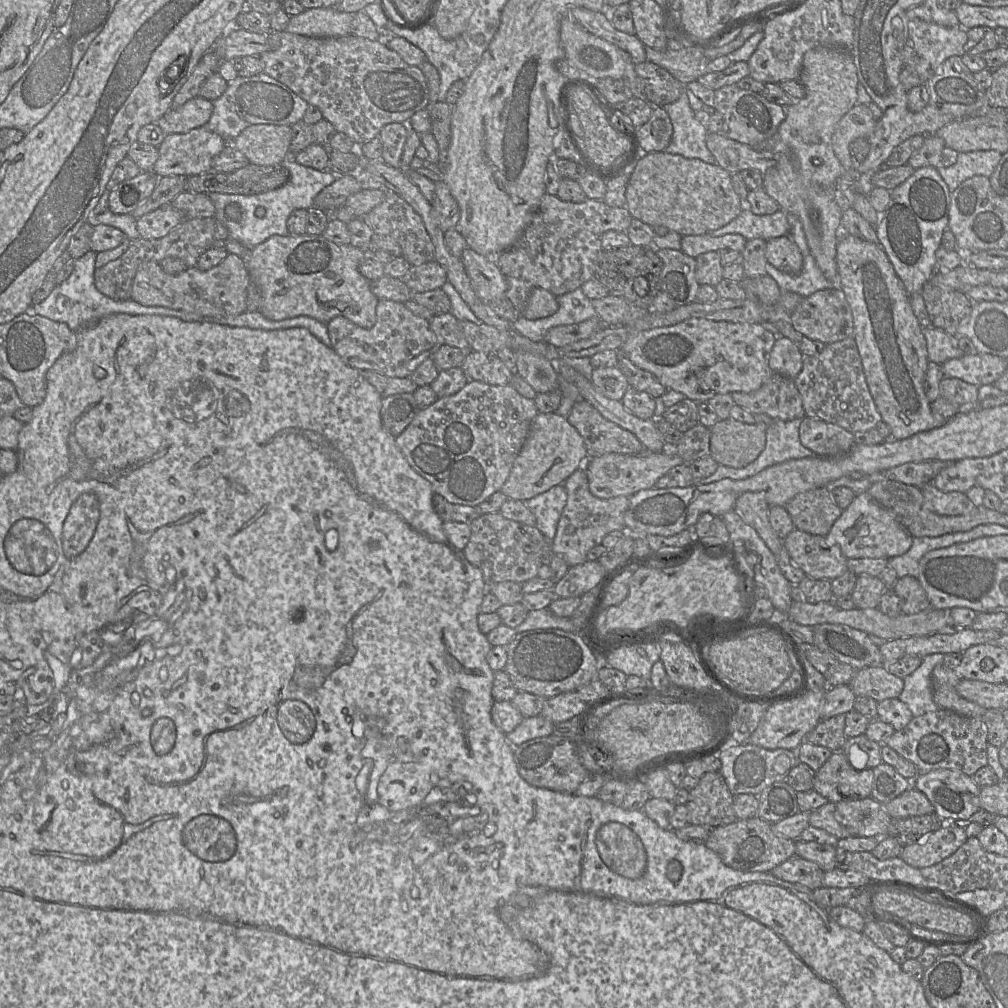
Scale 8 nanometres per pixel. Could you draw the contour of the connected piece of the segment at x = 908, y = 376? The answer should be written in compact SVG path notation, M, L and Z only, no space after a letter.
M847 234L836 246L838 287L845 294L851 308L856 345L871 396L882 421L891 430L893 440L903 440L917 433L943 426L942 416L933 415L931 403L924 392L924 378L928 369L927 342L923 328L915 317L902 281L880 244L875 244Z

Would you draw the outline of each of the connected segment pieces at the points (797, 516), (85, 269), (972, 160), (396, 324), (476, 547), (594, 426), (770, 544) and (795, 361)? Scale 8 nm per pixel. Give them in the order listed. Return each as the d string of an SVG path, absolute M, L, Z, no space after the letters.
M820 487L799 493L789 500L784 507L789 513L796 529L824 537L828 534L832 525L843 511L834 502L832 494L827 487Z
M89 250L83 256L74 259L74 269L71 275L66 280L59 283L46 299L39 304L32 305L29 311L53 321L66 323L69 328L74 331L90 327L106 316L119 313L130 315L173 316L186 322L207 321L204 320L204 316L193 312L176 310L163 306L142 305L134 300L114 300L104 295L97 289L94 282L96 256L97 252Z
M980 150L958 153L957 161L949 167L936 167L950 192L973 176L990 178L1002 154L995 150Z
M379 299L376 314L376 323L372 328L358 326L343 316L337 316L326 324L332 348L346 364L359 371L372 370L390 377L409 377L442 344L438 336L432 331L430 322L413 314L402 302Z
M495 512L482 514L470 523L470 539L463 554L482 571L484 582L491 586L504 581L523 583L536 577L549 549L550 542L536 526L507 519Z
M580 398L567 416L584 440L588 458L607 453L638 454L643 444L630 431L604 418L589 402Z
M745 492L741 494L736 500L734 511L746 522L748 525L753 527L758 533L760 538L765 542L770 551L776 556L778 562L778 555L782 549L782 541L776 535L772 529L769 518L768 518L768 503L766 501L764 492Z
M783 336L775 341L768 354L768 366L773 373L794 380L802 370L803 356L799 346Z

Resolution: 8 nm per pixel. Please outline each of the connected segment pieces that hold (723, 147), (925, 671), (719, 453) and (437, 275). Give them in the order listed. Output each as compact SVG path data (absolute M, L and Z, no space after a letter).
M708 133L706 145L718 165L729 174L755 169L763 176L776 164L772 152L756 151L746 144L726 137L723 133Z
M934 653L922 658L920 666L906 676L899 699L907 705L913 717L935 712L940 708L933 700L932 672L936 665L943 663L945 654Z
M732 417L710 428L710 456L720 465L743 468L765 448L766 426L747 424Z
M436 261L411 266L400 278L414 292L426 292L441 288L447 281L445 269Z

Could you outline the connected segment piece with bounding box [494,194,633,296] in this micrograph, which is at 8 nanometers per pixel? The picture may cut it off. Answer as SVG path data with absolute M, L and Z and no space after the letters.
M545 194L517 241L494 259L504 276L527 281L555 296L566 294L594 277L594 262L603 250L602 234L609 230L626 233L632 219L628 208L611 207L603 200L573 203Z

